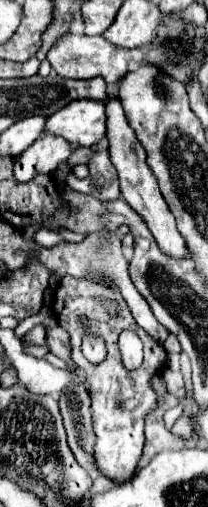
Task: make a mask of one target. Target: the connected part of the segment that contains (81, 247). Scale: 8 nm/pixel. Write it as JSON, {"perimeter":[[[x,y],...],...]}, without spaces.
{"perimeter":[[[95,232],[95,234],[87,234],[85,240],[81,244],[69,244],[69,242],[61,242],[57,246],[51,246],[51,248],[43,248],[43,246],[37,246],[35,248],[35,256],[39,262],[43,262],[51,274],[55,274],[57,278],[63,278],[63,276],[75,276],[75,278],[87,278],[91,282],[97,282],[97,284],[111,284],[115,286],[121,296],[125,298],[127,306],[131,308],[131,314],[133,318],[137,320],[137,324],[141,328],[145,328],[145,332],[157,340],[157,342],[165,342],[165,338],[169,336],[169,332],[165,330],[165,326],[161,326],[157,322],[157,318],[153,318],[153,312],[149,310],[149,304],[145,302],[145,298],[141,298],[139,290],[133,286],[131,278],[129,278],[129,272],[127,272],[127,260],[123,258],[121,254],[121,244],[119,244],[119,238],[113,234],[113,232]]]}

